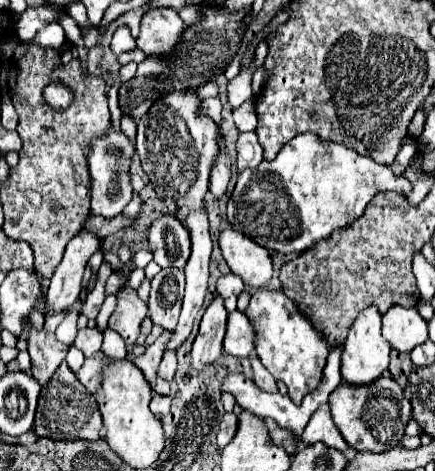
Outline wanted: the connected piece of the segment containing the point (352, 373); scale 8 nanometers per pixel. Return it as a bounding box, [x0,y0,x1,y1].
[342,305,390,385]

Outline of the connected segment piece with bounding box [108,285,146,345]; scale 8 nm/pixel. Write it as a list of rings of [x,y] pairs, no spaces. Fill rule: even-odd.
[[[128,285],[118,293],[118,305],[108,321],[108,327],[118,331],[128,345],[134,345],[140,335],[140,323],[146,317],[146,303],[142,303]]]

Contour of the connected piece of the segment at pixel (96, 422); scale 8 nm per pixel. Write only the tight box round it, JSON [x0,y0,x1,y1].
[34,361,102,441]

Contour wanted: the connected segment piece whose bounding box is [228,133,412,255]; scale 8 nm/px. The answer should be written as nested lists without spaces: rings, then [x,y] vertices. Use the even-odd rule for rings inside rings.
[[[302,133],[286,143],[276,159],[262,161],[258,167],[240,173],[236,189],[228,199],[228,221],[236,231],[250,237],[258,245],[288,255],[310,249],[316,241],[330,237],[336,227],[344,227],[360,217],[368,201],[380,191],[396,191],[406,197],[410,195],[412,185],[406,177],[396,177],[390,167],[380,165],[370,157],[358,155],[346,145],[326,141],[314,133]]]

